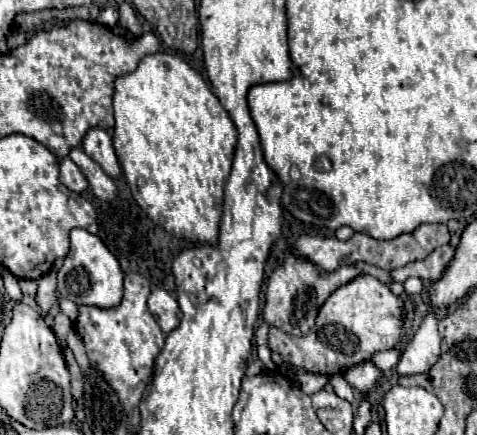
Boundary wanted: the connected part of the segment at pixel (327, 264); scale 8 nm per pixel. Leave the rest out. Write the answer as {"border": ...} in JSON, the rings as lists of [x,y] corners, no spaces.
{"border":[[[428,224],[428,226],[418,226],[412,234],[400,234],[394,240],[376,240],[368,234],[360,234],[356,232],[350,240],[338,240],[338,238],[318,238],[318,236],[300,236],[294,246],[292,246],[292,254],[296,254],[298,258],[308,258],[308,262],[314,262],[316,266],[320,266],[326,272],[336,270],[338,266],[344,264],[356,264],[356,262],[366,262],[384,270],[394,270],[394,268],[402,268],[408,262],[414,260],[422,260],[426,258],[434,248],[448,244],[450,242],[450,232],[446,228],[446,224]]]}

